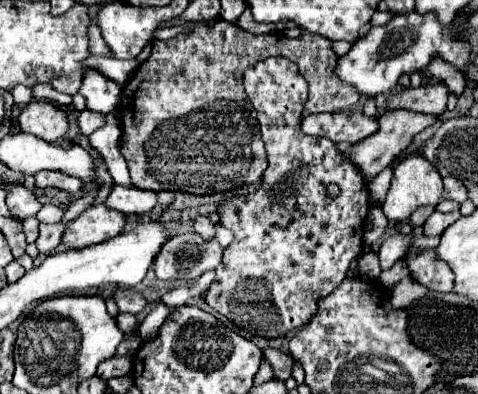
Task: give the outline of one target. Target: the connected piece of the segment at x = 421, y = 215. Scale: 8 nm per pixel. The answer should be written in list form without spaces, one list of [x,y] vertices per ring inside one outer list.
[[[425,206],[425,208],[419,208],[417,212],[413,212],[413,216],[409,218],[409,224],[413,226],[413,228],[417,228],[417,226],[423,226],[423,222],[427,220],[427,216],[433,212],[435,208],[433,206]]]

